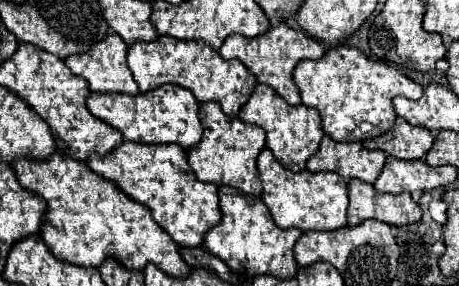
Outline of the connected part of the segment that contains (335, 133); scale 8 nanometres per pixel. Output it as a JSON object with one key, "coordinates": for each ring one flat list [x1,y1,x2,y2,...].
{"coordinates":[[350,45,328,49,316,61,300,61,294,69,294,81,302,103,320,111,324,133,336,141,364,141,378,137,378,133,390,131,396,119,392,97,422,97,422,87,408,79,402,71,382,61,368,59,360,49]]}

